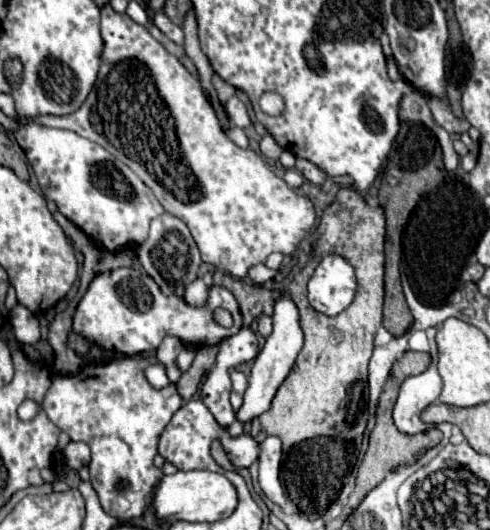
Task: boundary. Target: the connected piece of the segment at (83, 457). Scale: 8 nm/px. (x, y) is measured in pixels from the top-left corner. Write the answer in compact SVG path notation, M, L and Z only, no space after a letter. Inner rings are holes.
M69 442L69 444L65 446L63 454L65 454L67 466L69 466L71 470L77 470L77 472L79 472L83 466L87 466L89 460L91 460L91 450L89 450L89 446L83 444L83 442Z

